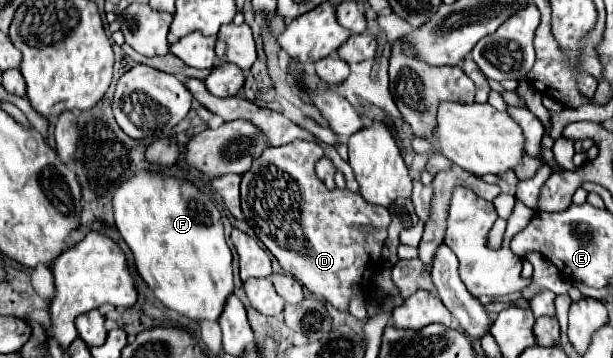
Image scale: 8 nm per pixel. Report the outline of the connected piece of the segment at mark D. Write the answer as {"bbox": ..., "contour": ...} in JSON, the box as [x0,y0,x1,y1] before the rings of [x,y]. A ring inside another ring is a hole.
{"bbox":[242,141,390,311],"contour":[[[294,141],[282,147],[266,147],[266,151],[258,159],[254,159],[252,167],[242,175],[242,213],[246,217],[246,223],[254,229],[256,237],[278,259],[284,273],[298,279],[312,295],[322,297],[324,301],[330,301],[334,307],[346,311],[350,297],[358,291],[360,285],[370,285],[368,273],[372,279],[376,265],[380,265],[380,253],[386,241],[390,213],[386,207],[372,205],[362,195],[352,193],[348,189],[328,191],[324,183],[314,175],[314,163],[320,157],[322,147],[310,141]],[[364,225],[368,225],[370,231],[362,231],[360,227]]]}

